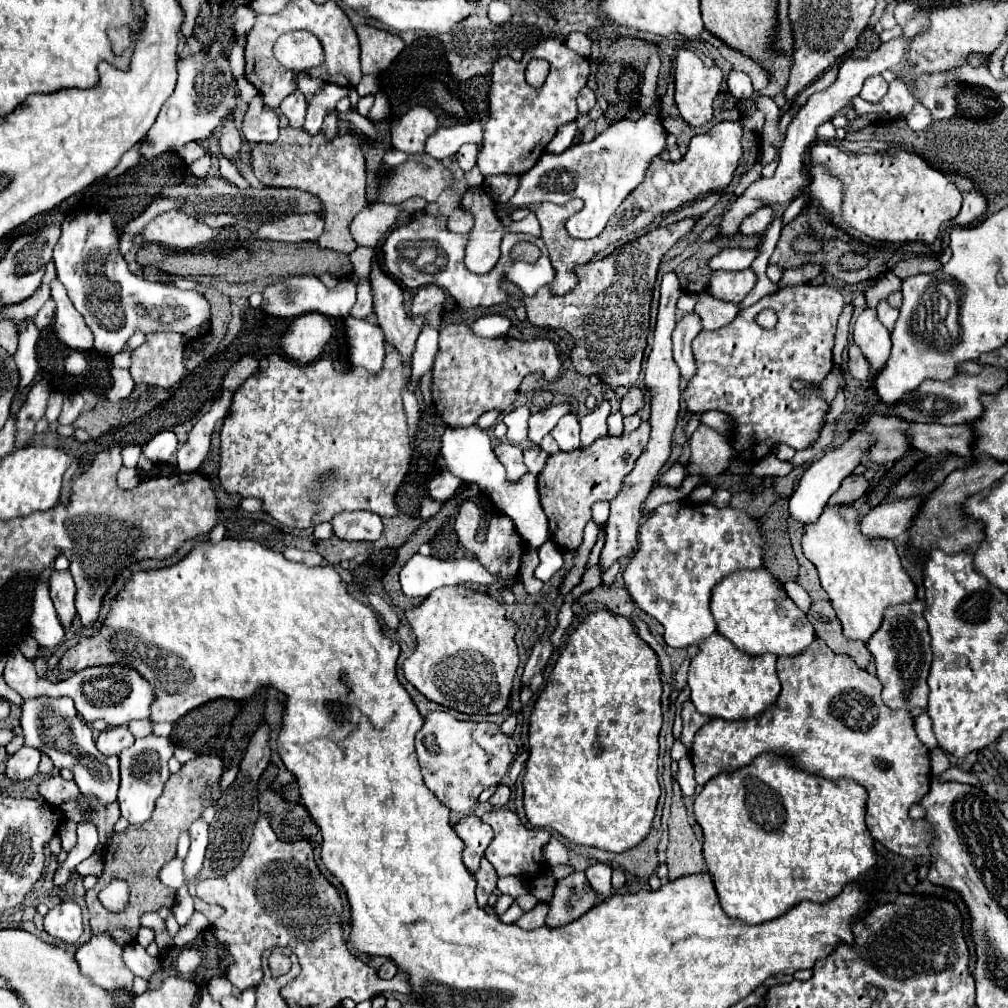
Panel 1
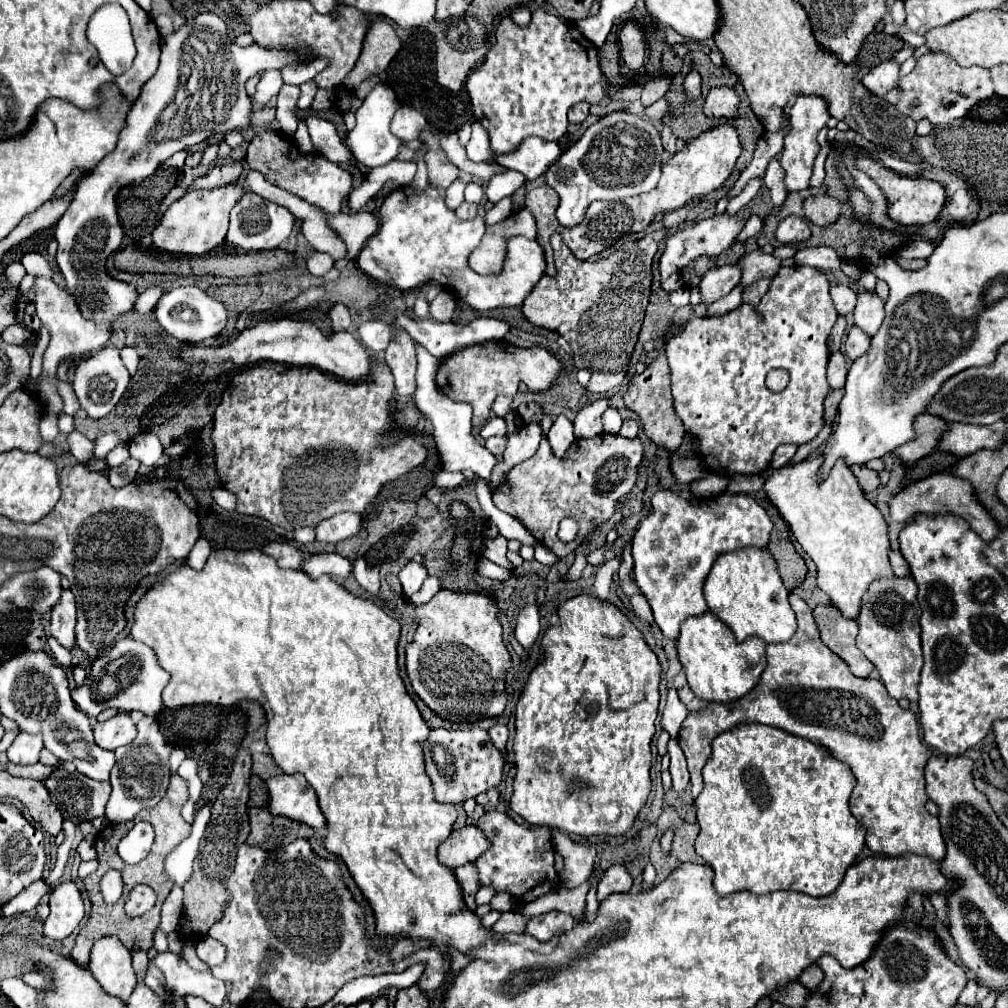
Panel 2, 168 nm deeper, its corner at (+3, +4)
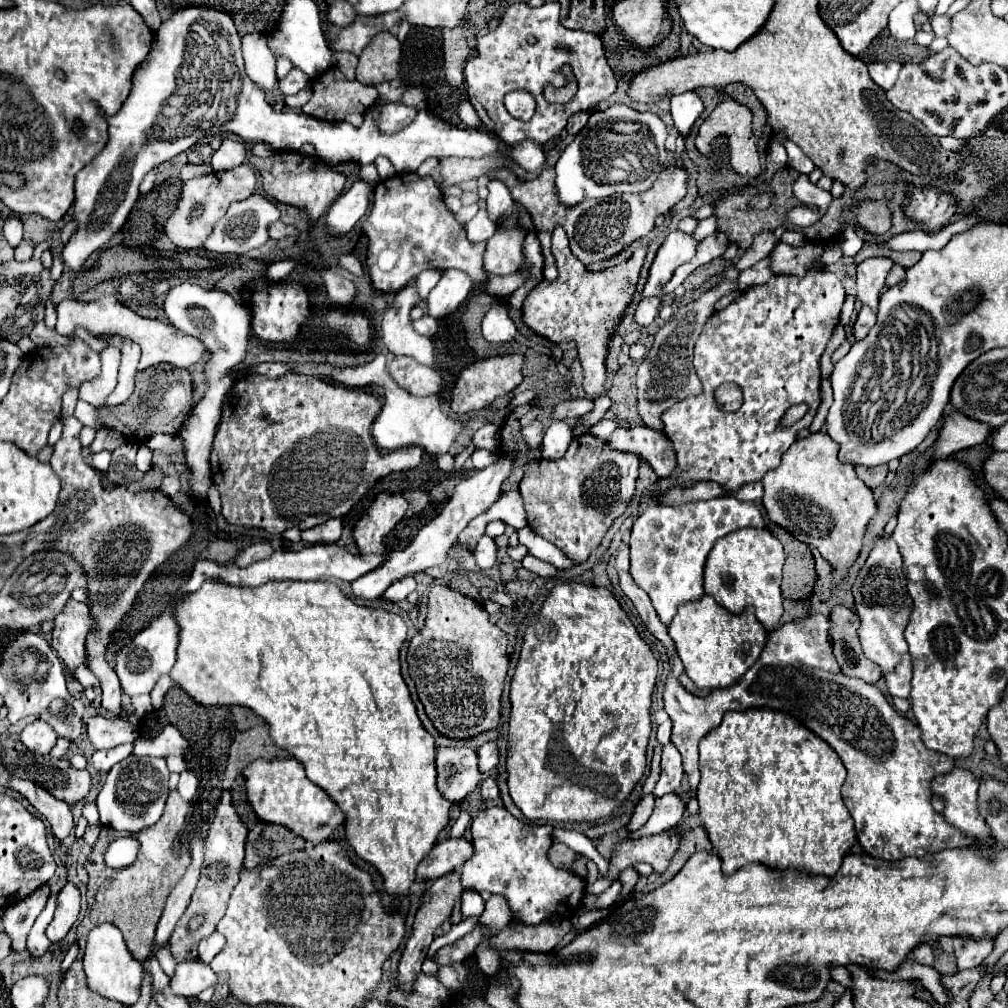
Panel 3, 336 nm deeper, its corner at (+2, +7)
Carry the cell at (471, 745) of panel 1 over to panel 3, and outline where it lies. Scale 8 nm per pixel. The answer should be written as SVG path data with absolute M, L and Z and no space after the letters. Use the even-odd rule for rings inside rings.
M438 747L436 749L438 791L458 803L474 793L484 773L478 769L478 753L470 747Z

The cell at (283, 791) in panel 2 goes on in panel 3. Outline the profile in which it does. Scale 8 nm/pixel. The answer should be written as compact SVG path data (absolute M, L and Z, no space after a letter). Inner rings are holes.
M258 759L244 769L244 777L248 801L262 821L286 825L310 843L326 841L334 833L334 829L344 823L338 805L306 777L302 763L296 759Z

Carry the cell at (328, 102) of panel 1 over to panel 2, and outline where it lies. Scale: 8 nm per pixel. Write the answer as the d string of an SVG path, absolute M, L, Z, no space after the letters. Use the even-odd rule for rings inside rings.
M303 120L299 122L299 128L295 132L295 144L297 144L297 150L301 150L301 154L313 154L315 148L311 144L311 138L309 138L309 132L307 132L307 126L303 124Z

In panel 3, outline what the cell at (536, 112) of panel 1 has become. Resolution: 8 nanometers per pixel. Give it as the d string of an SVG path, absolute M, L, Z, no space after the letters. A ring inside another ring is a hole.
M556 1L540 7L512 3L506 9L500 25L492 33L478 39L476 57L468 59L464 65L464 81L468 99L484 127L504 143L518 143L518 139L526 139L526 135L538 143L546 143L562 133L570 115L576 111L586 111L592 105L600 105L616 89L616 79L606 63L600 37L596 33L572 31L564 27L560 23L560 3ZM534 33L540 33L540 41L530 43L528 39L534 37ZM564 63L572 65L572 71L578 79L578 91L570 103L554 105L544 99L544 87L548 83L554 87L566 85L566 81L556 75L556 69ZM516 89L524 89L536 99L536 113L530 121L514 119L504 107L504 95Z

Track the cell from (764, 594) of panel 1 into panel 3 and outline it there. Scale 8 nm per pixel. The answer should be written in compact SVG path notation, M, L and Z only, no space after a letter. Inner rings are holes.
M738 529L736 533L716 541L712 547L704 567L704 591L734 615L754 607L756 619L766 627L766 631L774 631L784 613L780 595L782 565L784 547L768 529Z

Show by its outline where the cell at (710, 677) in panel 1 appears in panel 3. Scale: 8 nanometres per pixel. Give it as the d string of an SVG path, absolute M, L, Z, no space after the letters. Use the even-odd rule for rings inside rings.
M704 595L698 603L678 607L678 615L668 627L668 633L674 639L686 675L700 689L728 689L738 683L758 661L766 643L766 629L758 623L754 611L744 611L742 615L728 613L710 595Z

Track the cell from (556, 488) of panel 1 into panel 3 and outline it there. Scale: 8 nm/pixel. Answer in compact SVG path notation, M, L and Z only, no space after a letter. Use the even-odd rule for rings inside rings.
M590 433L574 437L562 459L528 461L518 485L528 525L574 561L586 561L600 545L612 521L626 511L634 495L638 467L638 455L612 449L606 441Z

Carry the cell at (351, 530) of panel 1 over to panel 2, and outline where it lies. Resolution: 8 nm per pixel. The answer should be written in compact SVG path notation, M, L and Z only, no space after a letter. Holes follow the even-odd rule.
M343 512L335 514L333 518L321 522L315 528L315 540L319 542L341 542L355 536L361 530L361 514Z

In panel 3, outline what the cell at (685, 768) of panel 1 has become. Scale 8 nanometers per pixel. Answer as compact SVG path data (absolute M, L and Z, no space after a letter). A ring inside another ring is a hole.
M668 743L664 747L660 767L662 767L662 775L660 775L660 781L654 787L654 795L662 797L666 793L676 793L676 789L680 787L682 777L684 777L684 767L682 767L680 751L674 749L672 743Z

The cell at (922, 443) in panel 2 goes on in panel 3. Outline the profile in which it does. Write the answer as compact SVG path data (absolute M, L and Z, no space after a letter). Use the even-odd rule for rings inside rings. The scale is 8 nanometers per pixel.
M958 411L942 417L942 427L934 441L932 459L946 459L948 455L984 443L990 437L992 427L986 427Z

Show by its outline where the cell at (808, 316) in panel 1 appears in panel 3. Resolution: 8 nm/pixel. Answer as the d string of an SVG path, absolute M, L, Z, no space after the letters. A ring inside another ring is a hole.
M810 269L802 277L772 275L768 283L750 287L742 293L740 299L730 303L726 309L716 311L706 321L694 347L694 369L698 379L702 381L702 393L674 403L662 415L664 433L674 445L678 465L670 477L658 481L652 499L656 499L660 491L666 491L672 485L690 485L696 481L716 481L728 493L732 493L744 483L762 481L768 471L780 465L782 453L786 453L788 447L796 441L796 433L800 429L810 427L820 407L820 357L834 327L838 325L844 297L846 293L840 279L828 269ZM726 381L740 385L744 391L744 403L734 413L722 411L722 407L714 399L714 391ZM796 403L806 403L808 413L792 427L782 429L780 417L790 405Z

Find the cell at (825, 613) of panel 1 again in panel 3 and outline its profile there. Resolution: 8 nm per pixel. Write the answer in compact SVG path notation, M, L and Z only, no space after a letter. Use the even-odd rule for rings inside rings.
M834 607L830 613L830 639L834 647L834 657L848 677L860 677L866 683L876 683L880 679L880 667L864 657L858 641L858 615L848 607Z

